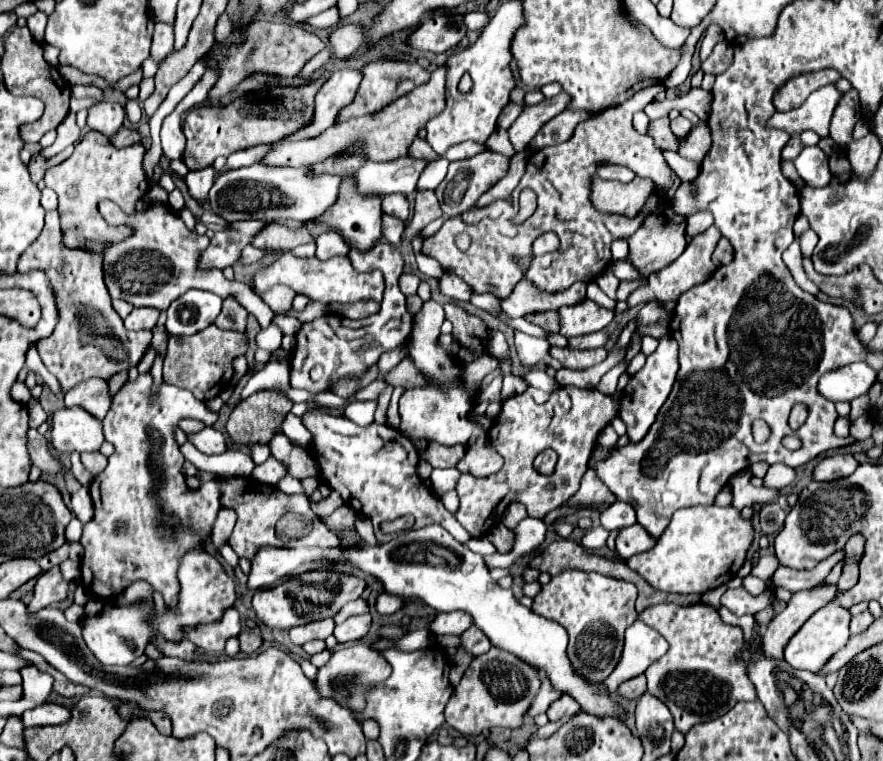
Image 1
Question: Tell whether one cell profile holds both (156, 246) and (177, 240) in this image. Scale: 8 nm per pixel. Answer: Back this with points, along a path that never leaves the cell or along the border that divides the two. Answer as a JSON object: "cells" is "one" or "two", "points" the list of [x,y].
{"cells":"one","points":[[173,234]]}

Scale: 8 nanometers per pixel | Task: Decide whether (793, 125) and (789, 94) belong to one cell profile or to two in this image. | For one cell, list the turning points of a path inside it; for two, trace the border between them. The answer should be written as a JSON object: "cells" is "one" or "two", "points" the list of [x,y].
{"cells":"two","points":[[775,112],[797,109],[804,104],[804,101],[814,91],[826,85],[835,84]]}

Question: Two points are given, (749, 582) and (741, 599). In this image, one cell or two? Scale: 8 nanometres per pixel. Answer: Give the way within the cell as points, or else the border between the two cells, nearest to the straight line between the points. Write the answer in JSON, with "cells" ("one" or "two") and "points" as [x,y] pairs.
{"cells":"two","points":[[743,586],[744,589],[746,589],[746,591],[749,591],[753,596],[761,595],[765,590],[767,590],[769,586]]}

